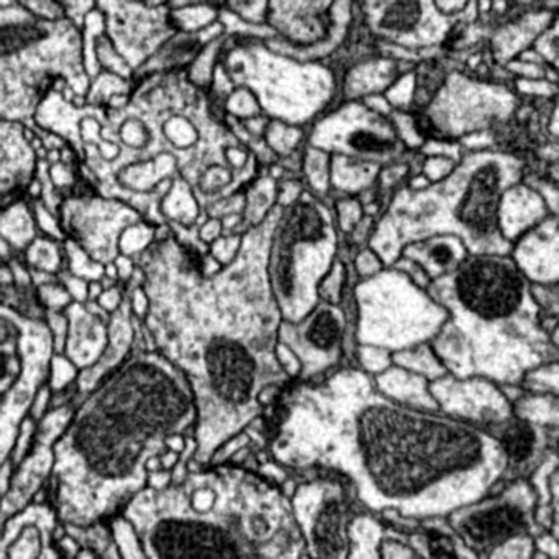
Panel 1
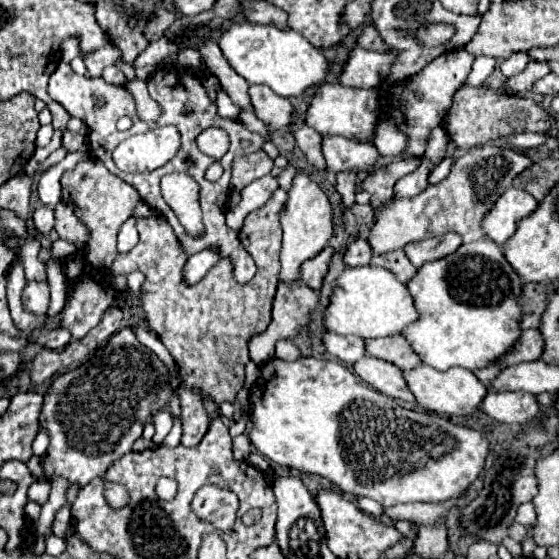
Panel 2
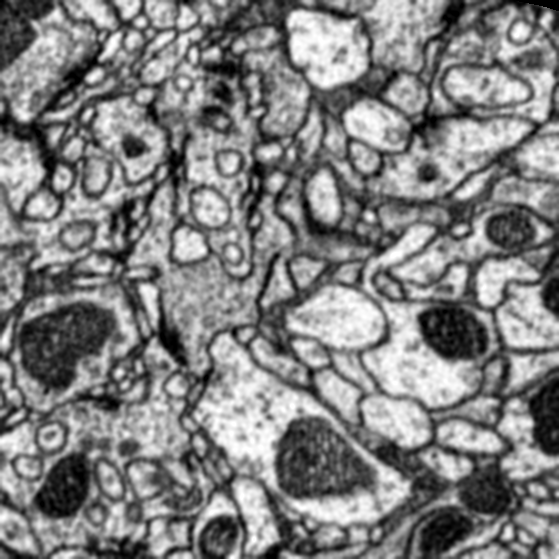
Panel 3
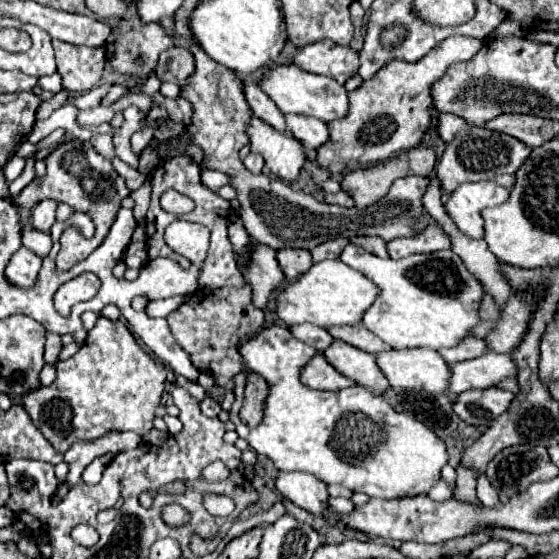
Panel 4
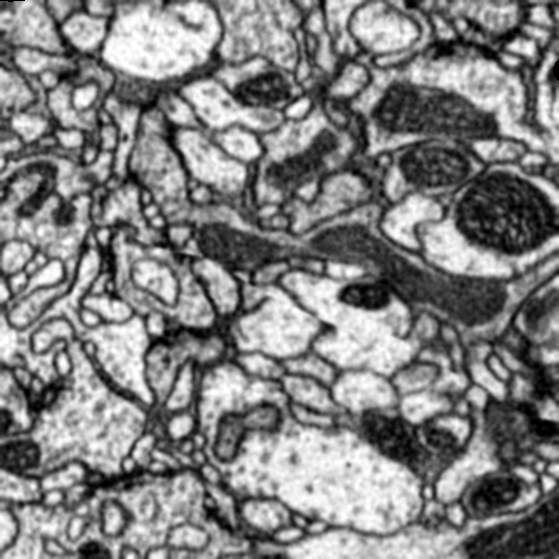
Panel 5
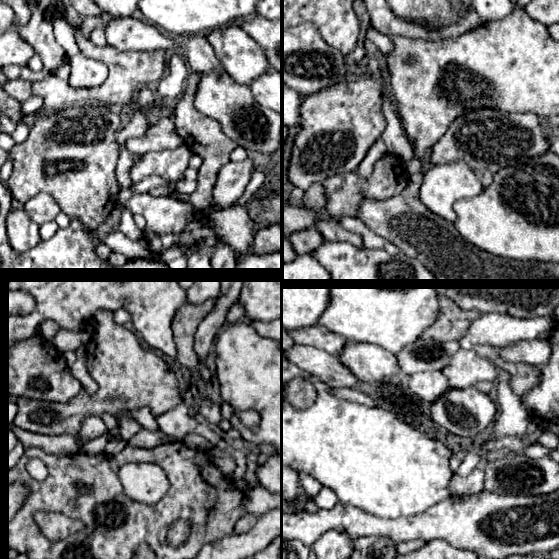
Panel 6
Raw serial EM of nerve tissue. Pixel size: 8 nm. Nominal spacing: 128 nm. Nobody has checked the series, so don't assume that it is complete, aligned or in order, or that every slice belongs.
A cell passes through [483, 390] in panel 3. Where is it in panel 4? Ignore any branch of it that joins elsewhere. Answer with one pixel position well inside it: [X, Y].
[489, 314]

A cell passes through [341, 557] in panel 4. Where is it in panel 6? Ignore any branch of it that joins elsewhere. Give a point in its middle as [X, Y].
[334, 546]

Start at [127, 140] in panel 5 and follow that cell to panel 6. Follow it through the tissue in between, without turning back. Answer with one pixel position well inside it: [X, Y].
[162, 136]

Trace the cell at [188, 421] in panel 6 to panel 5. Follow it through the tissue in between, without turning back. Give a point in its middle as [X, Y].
[141, 455]

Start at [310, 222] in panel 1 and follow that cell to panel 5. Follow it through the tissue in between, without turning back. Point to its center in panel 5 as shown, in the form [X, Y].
[203, 161]

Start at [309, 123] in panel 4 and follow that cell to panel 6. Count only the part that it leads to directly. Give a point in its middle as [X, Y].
[274, 91]

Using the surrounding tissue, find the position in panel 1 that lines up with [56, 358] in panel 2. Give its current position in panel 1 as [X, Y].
[62, 386]

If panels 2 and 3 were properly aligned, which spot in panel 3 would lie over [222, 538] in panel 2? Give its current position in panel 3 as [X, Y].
[147, 509]

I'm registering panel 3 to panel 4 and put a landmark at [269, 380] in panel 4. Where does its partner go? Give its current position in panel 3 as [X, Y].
[239, 372]

